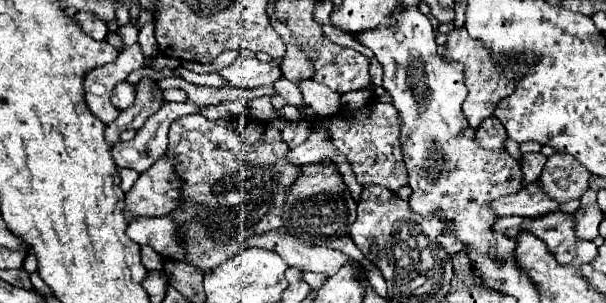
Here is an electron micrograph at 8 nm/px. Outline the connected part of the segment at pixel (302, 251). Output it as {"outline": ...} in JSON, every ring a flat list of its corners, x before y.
{"outline":[[279,230,249,236,243,242,243,248,265,248,279,254,289,266,297,266,301,270,311,272,325,272,327,276,333,276,333,272,337,272,337,268,341,268,341,264,349,260,349,256,345,256,343,252,325,246,315,246]]}

